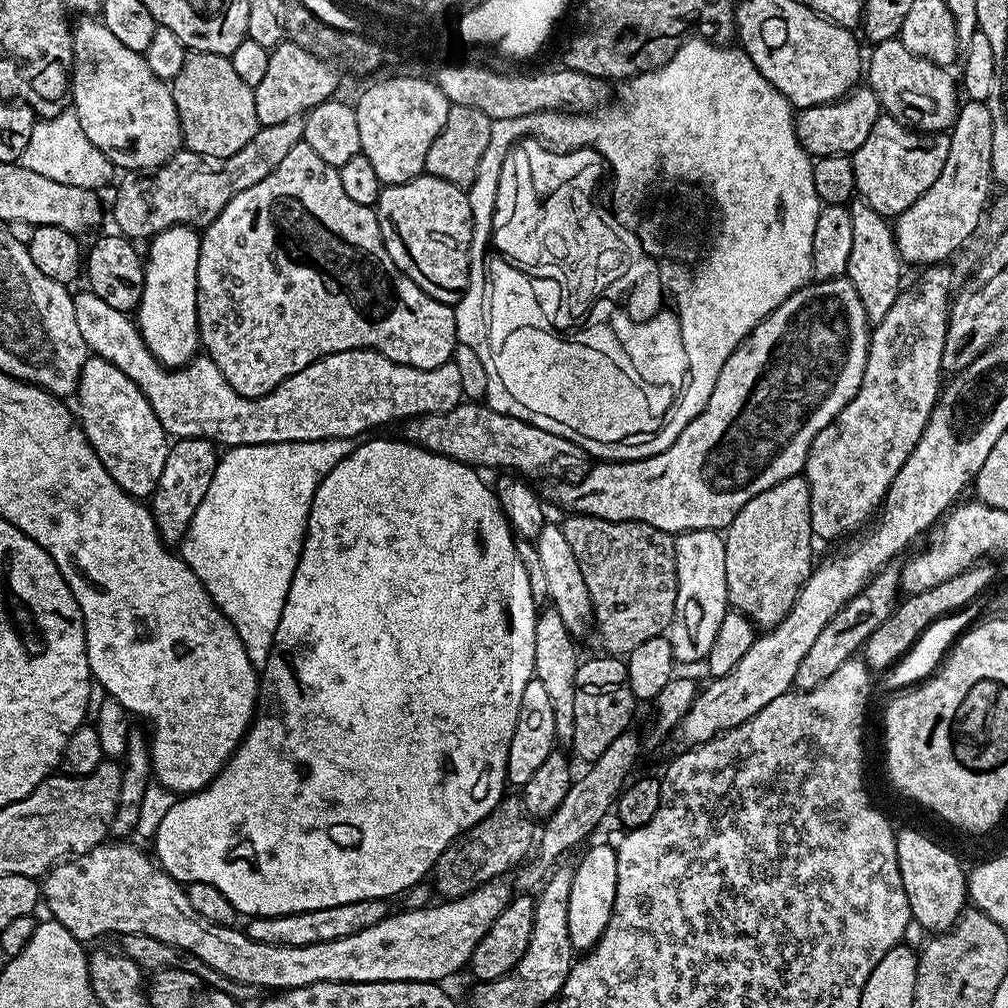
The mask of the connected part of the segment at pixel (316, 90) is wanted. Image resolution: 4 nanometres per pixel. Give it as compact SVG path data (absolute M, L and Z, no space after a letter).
M281 42L270 51L270 63L262 82L254 89L254 110L261 126L274 126L286 118L304 116L322 102L333 99L336 92L336 72L331 63L310 54L301 46Z

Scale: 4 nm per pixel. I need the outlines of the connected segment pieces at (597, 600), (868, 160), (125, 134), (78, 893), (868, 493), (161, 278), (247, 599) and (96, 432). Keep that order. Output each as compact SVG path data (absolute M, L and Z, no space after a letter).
M565 515L562 527L582 570L592 603L591 619L605 653L617 658L633 652L646 638L661 635L676 615L676 541L669 533L633 520L603 520L597 516Z
M880 115L866 142L862 142L862 146L858 146L858 150L851 155L859 199L878 210L878 214L889 218L899 216L911 204L918 202L930 186L934 186L942 174L942 166L946 166L949 150L947 135L917 132L892 116Z
M80 18L72 28L72 71L70 73L70 104L76 113L86 138L106 154L113 166L120 170L151 170L164 164L181 151L180 119L174 106L172 89L163 80L159 80L150 70L147 59L141 53L122 46L110 30L96 18Z
M105 842L99 844L81 856L73 856L60 861L48 869L42 880L42 900L48 904L47 915L57 920L74 938L81 942L96 940L107 932L123 934L141 932L150 934L150 938L158 938L170 946L179 948L197 956L206 966L218 970L226 978L239 984L249 984L253 990L283 990L310 986L314 982L342 982L343 984L365 984L366 982L444 982L451 972L467 965L474 954L474 946L482 942L486 930L494 926L498 914L512 901L514 888L507 879L497 878L480 884L473 892L464 896L445 899L444 904L432 904L429 908L412 908L409 912L393 911L382 922L374 922L374 926L366 926L366 930L358 930L358 934L350 934L350 938L338 938L334 942L318 942L314 946L286 946L285 944L267 944L254 942L247 931L239 927L218 926L206 918L202 918L190 906L185 885L179 880L170 878L163 868L140 848L128 844L132 842Z
M928 266L921 272L924 273L917 278L916 285L909 292L908 289L901 291L900 296L894 302L894 306L890 306L886 318L882 318L882 322L871 329L870 339L868 341L866 370L862 374L862 386L858 386L858 394L854 394L854 398L850 398L850 402L846 402L846 406L832 419L830 426L818 430L818 434L808 451L808 457L804 463L802 475L804 481L810 486L810 526L812 527L812 535L817 541L836 540L839 536L844 536L847 532L854 531L872 511L873 515L881 507L884 495L888 493L890 482L894 482L898 470L902 470L906 458L910 458L914 446L918 446L918 438L922 438L922 434L928 425L930 414L936 405L936 398L942 391L942 379L940 380L940 375L942 375L942 354L944 353L946 334L948 333L950 301L954 296L952 272L948 269L948 266Z
M179 224L151 237L148 252L146 248L142 298L134 309L134 319L150 354L165 368L184 367L202 348L196 313L200 238L197 229Z
M351 439L346 440L299 440L298 442L282 442L281 444L251 444L250 446L238 446L228 448L223 453L216 467L214 482L210 482L210 490L206 490L206 498L198 506L194 513L194 522L190 522L190 530L186 530L184 539L178 545L179 555L198 574L202 586L212 596L212 600L218 606L221 614L231 622L234 630L238 630L238 638L242 638L242 646L246 646L246 654L250 662L258 670L266 666L270 658L270 650L274 642L274 634L278 630L278 622L282 618L282 606L286 606L286 594L290 590L290 582L294 578L294 570L300 561L300 552L304 548L304 531L308 529L308 515L312 499L316 493L316 487L320 485L320 480L342 462L344 456L349 456L354 447Z
M89 355L88 361L82 366L80 384L74 393L75 399L80 399L80 412L78 408L78 423L84 429L84 437L90 442L94 454L106 466L110 478L122 486L126 494L137 498L151 497L152 491L158 486L158 478L162 478L162 469L166 466L166 454L170 447L170 437L165 432L162 422L158 422L158 414L150 406L146 394L118 370L110 362L106 362L100 356Z

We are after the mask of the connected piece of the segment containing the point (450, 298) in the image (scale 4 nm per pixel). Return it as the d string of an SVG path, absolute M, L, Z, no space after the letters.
M430 175L415 176L405 184L380 189L374 205L382 242L402 270L430 298L455 306L468 285L472 245L472 215L467 191Z

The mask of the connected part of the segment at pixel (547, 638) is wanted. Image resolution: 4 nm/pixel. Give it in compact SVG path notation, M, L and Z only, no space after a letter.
M548 606L537 615L534 626L534 679L542 682L546 695L550 697L550 707L554 710L556 739L570 742L574 738L574 678L582 663L582 656L576 653L577 641L572 631L562 622L562 614Z

